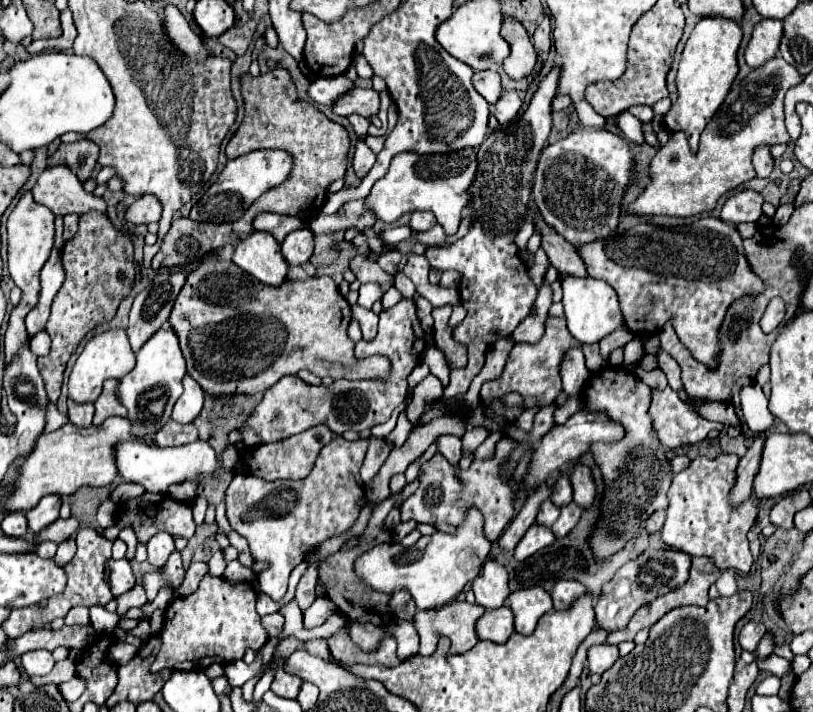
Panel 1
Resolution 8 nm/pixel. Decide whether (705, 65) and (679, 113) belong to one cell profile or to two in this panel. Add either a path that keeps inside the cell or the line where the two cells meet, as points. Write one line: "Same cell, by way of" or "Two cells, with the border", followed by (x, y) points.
Same cell, by way of (691, 89)

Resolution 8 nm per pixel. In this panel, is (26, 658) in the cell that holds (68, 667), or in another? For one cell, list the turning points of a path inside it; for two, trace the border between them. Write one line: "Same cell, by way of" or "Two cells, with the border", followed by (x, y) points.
Two cells, with the border (30, 678), (34, 676), (49, 675), (49, 673), (52, 673), (52, 670), (54, 669), (56, 662)

